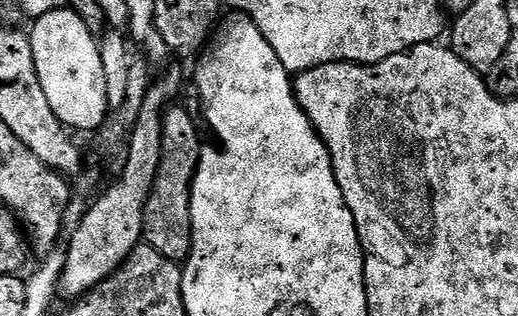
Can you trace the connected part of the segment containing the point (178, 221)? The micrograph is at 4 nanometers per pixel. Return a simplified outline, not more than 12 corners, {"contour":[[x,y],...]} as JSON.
{"contour":[[170,106],[143,237],[164,258],[192,250],[194,176],[204,141]]}

